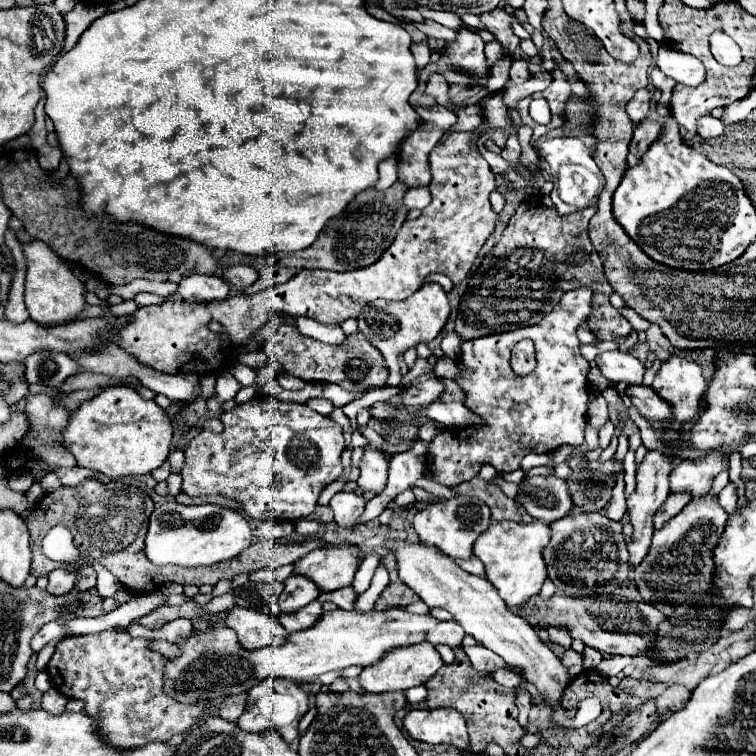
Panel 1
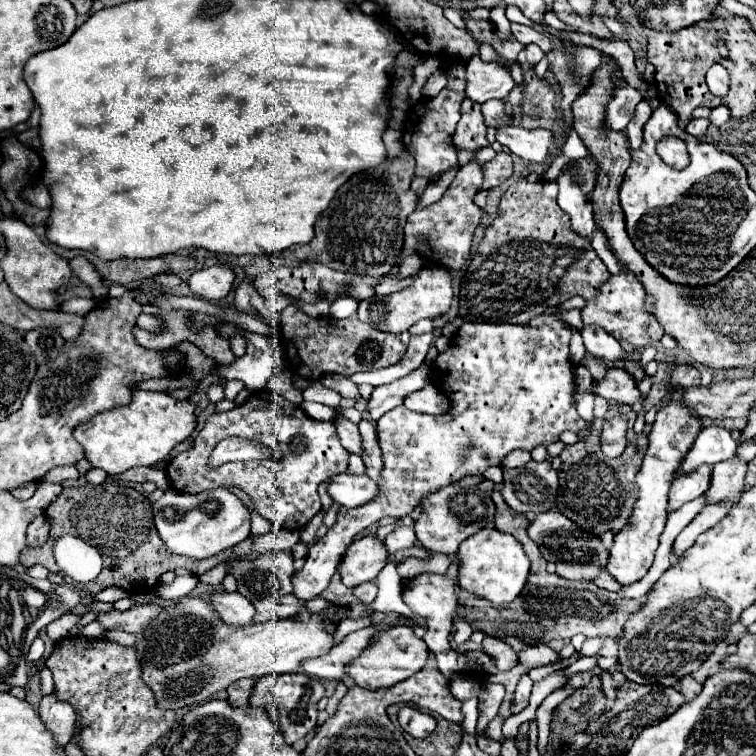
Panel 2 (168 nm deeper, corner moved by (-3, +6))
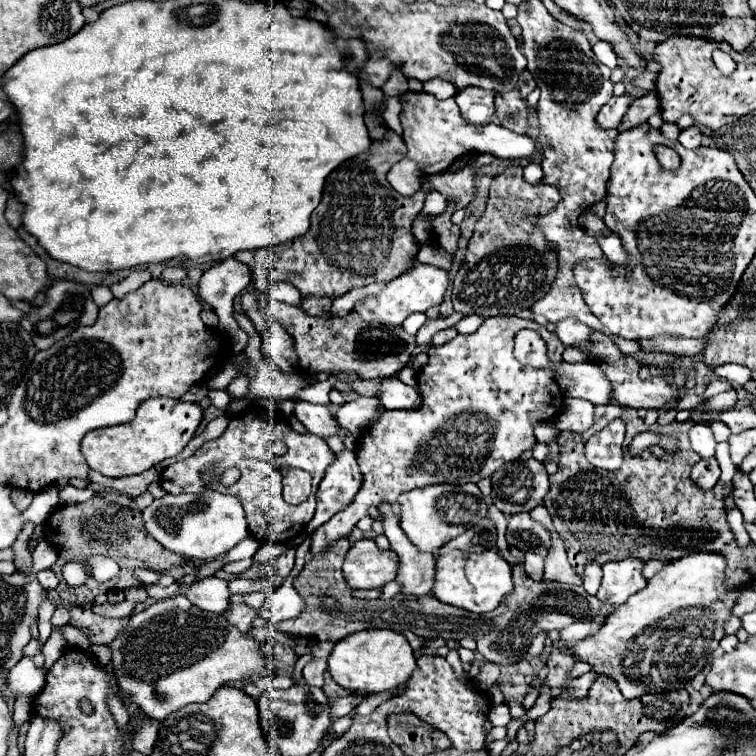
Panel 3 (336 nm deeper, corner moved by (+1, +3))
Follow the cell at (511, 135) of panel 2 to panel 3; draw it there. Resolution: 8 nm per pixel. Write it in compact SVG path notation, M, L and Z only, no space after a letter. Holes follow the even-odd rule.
M406 91L400 95L402 111L400 123L404 129L404 141L408 145L408 157L414 159L426 175L444 171L456 157L468 153L490 153L500 159L520 159L530 157L537 151L536 144L526 135L516 135L502 125L472 125L468 123L460 111L456 101L450 99L436 99L424 91Z

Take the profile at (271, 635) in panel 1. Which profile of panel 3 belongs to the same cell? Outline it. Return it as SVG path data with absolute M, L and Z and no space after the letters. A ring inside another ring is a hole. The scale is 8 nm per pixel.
M220 577L200 579L200 581L192 583L184 595L190 599L192 605L200 607L202 611L210 611L210 613L218 613L218 615L222 615L230 603L228 583Z

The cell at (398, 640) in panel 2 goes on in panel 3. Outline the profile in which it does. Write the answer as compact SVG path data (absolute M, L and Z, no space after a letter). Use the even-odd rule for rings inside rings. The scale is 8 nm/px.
M368 629L360 633L352 633L340 639L330 657L328 657L328 671L332 679L344 689L362 689L368 693L382 693L390 691L410 679L416 669L416 657L412 647L408 645L402 633L392 629Z

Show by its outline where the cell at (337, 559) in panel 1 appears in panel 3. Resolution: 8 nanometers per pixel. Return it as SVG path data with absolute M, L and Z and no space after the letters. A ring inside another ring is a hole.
M372 539L356 541L344 557L344 577L352 589L384 587L396 579L398 557L392 549L380 551Z

